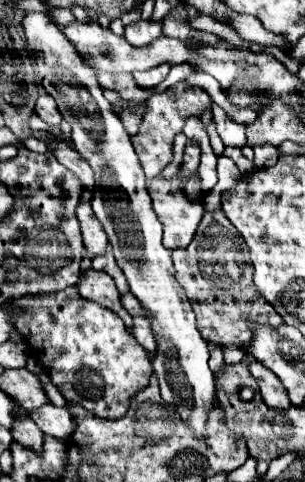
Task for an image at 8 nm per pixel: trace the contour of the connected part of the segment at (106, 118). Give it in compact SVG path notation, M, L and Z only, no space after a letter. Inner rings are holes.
M77 56L75 66L63 74L67 74L63 76L63 82L59 82L59 76L41 76L41 86L55 98L61 116L73 126L71 138L77 152L81 152L95 170L95 176L99 176L99 188L95 190L91 206L109 236L115 262L127 276L131 294L151 314L149 322L157 338L157 350L151 362L153 372L159 378L161 396L187 422L187 426L193 426L199 434L205 430L205 412L217 406L213 400L215 380L207 364L207 342L195 326L195 314L185 290L175 280L171 250L161 244L161 222L151 208L145 174L141 172L129 134L119 116L113 116L113 106L105 100L103 90L97 84L97 70L83 64ZM133 252L139 252L139 260L133 258Z

